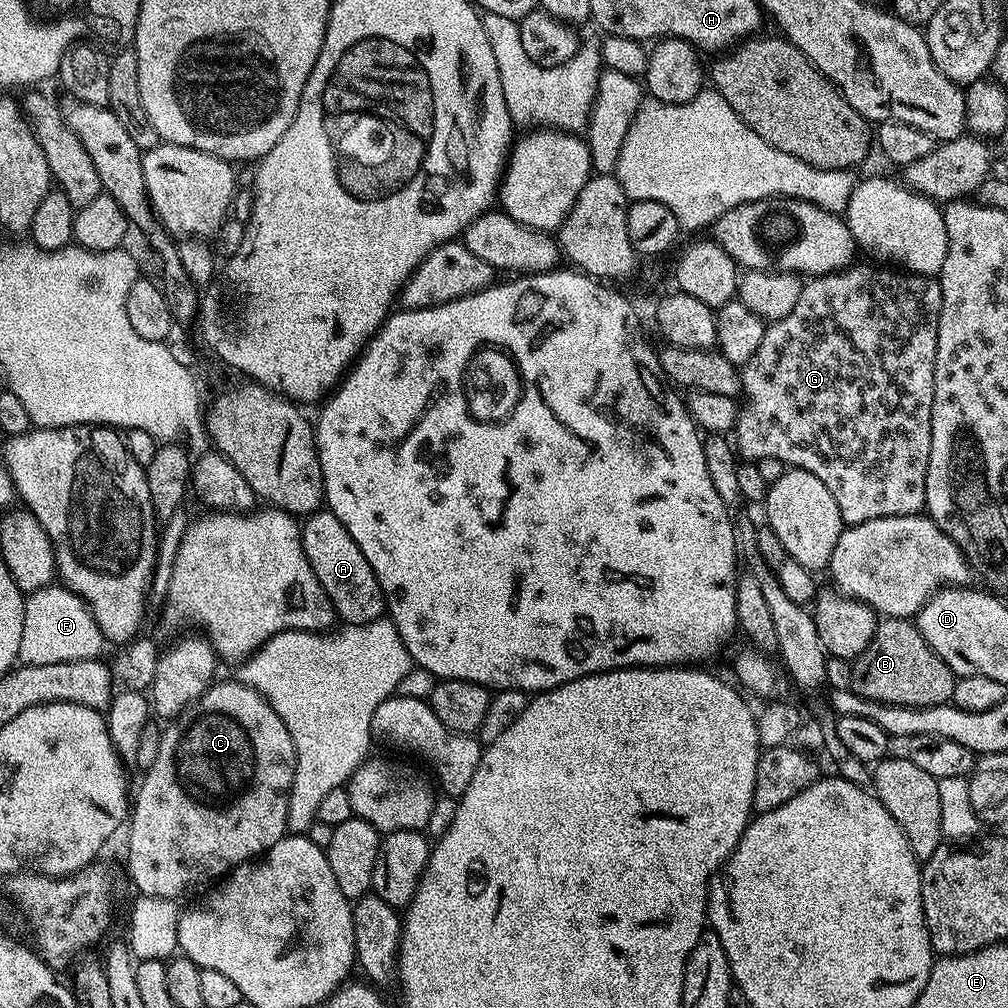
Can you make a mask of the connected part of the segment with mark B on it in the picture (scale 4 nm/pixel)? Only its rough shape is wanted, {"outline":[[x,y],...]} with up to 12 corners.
{"outline":[[881,619],[852,691],[911,708],[951,701],[956,673],[911,619]]}

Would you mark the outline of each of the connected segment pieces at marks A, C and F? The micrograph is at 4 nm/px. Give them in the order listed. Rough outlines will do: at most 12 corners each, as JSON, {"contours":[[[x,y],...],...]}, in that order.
{"contours":[[[327,510],[303,521],[302,550],[345,625],[385,615],[382,586]],[[213,683],[161,731],[128,876],[180,898],[288,832],[290,730]],[[60,584],[24,599],[19,661],[97,659],[106,641]]]}

